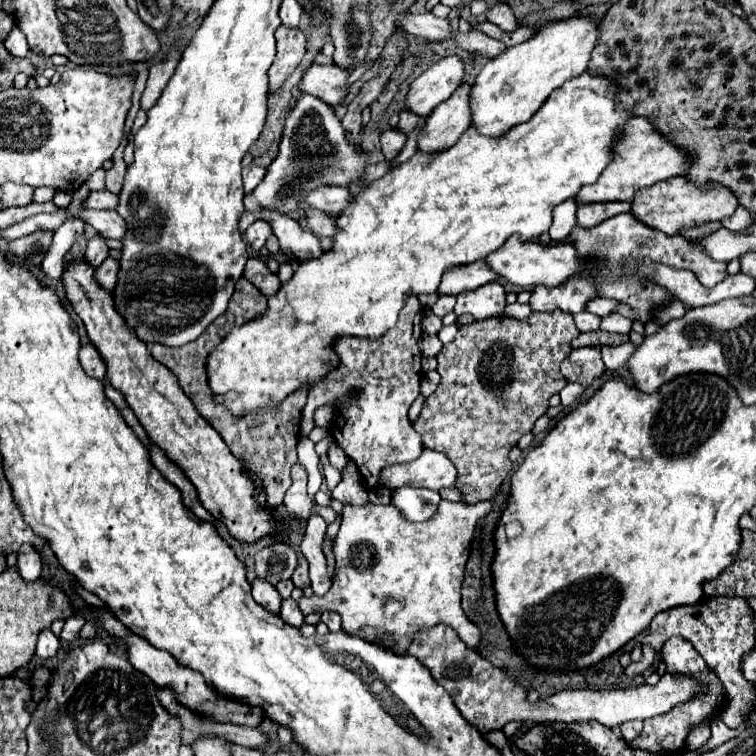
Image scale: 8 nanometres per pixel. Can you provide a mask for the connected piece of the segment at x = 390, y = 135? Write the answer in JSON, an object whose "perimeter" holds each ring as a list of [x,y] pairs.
{"perimeter":[[[388,128],[382,136],[380,136],[380,144],[382,144],[382,154],[386,156],[386,160],[392,160],[394,156],[400,154],[400,150],[406,144],[406,136],[400,134],[398,130]]]}

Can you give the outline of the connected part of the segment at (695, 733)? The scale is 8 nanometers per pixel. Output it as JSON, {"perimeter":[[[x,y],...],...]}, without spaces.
{"perimeter":[[[698,724],[698,726],[692,730],[692,734],[688,736],[686,748],[688,748],[688,750],[698,750],[698,748],[702,748],[702,746],[708,742],[708,738],[710,738],[710,726],[708,726],[708,724]]]}

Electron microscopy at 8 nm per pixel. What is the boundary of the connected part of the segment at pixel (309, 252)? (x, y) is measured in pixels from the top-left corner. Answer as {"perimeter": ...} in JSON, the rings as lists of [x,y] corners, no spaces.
{"perimeter":[[[246,210],[240,218],[240,232],[244,232],[256,218],[264,218],[272,226],[272,232],[280,240],[280,250],[286,252],[288,258],[304,262],[304,260],[310,260],[322,254],[320,242],[316,240],[314,234],[304,232],[296,220],[276,210],[262,210],[262,212]]]}

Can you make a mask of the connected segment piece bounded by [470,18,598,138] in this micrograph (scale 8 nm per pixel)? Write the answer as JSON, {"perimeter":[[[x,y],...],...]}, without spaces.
{"perimeter":[[[588,18],[562,20],[538,30],[530,40],[508,48],[504,56],[488,60],[470,88],[470,126],[484,136],[496,138],[506,134],[512,126],[530,120],[554,88],[586,70],[590,52],[596,46],[596,36],[598,22]]]}

